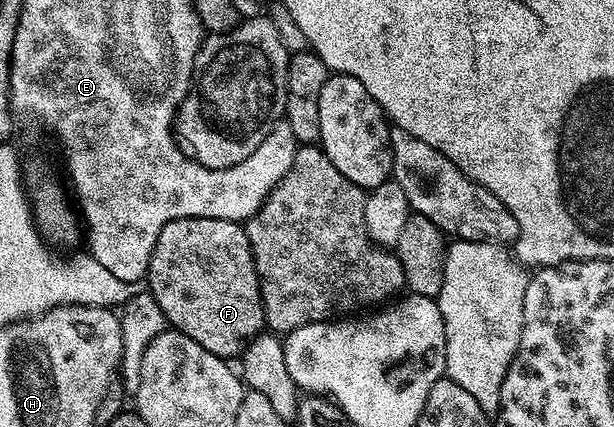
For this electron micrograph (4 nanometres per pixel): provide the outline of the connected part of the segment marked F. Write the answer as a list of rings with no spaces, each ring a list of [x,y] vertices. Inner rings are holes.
[[[190,216],[169,222],[153,246],[149,270],[145,277],[151,297],[161,306],[164,321],[174,331],[183,332],[193,342],[205,346],[224,358],[238,357],[254,336],[264,331],[263,299],[253,250],[249,246],[246,227],[234,220]]]

